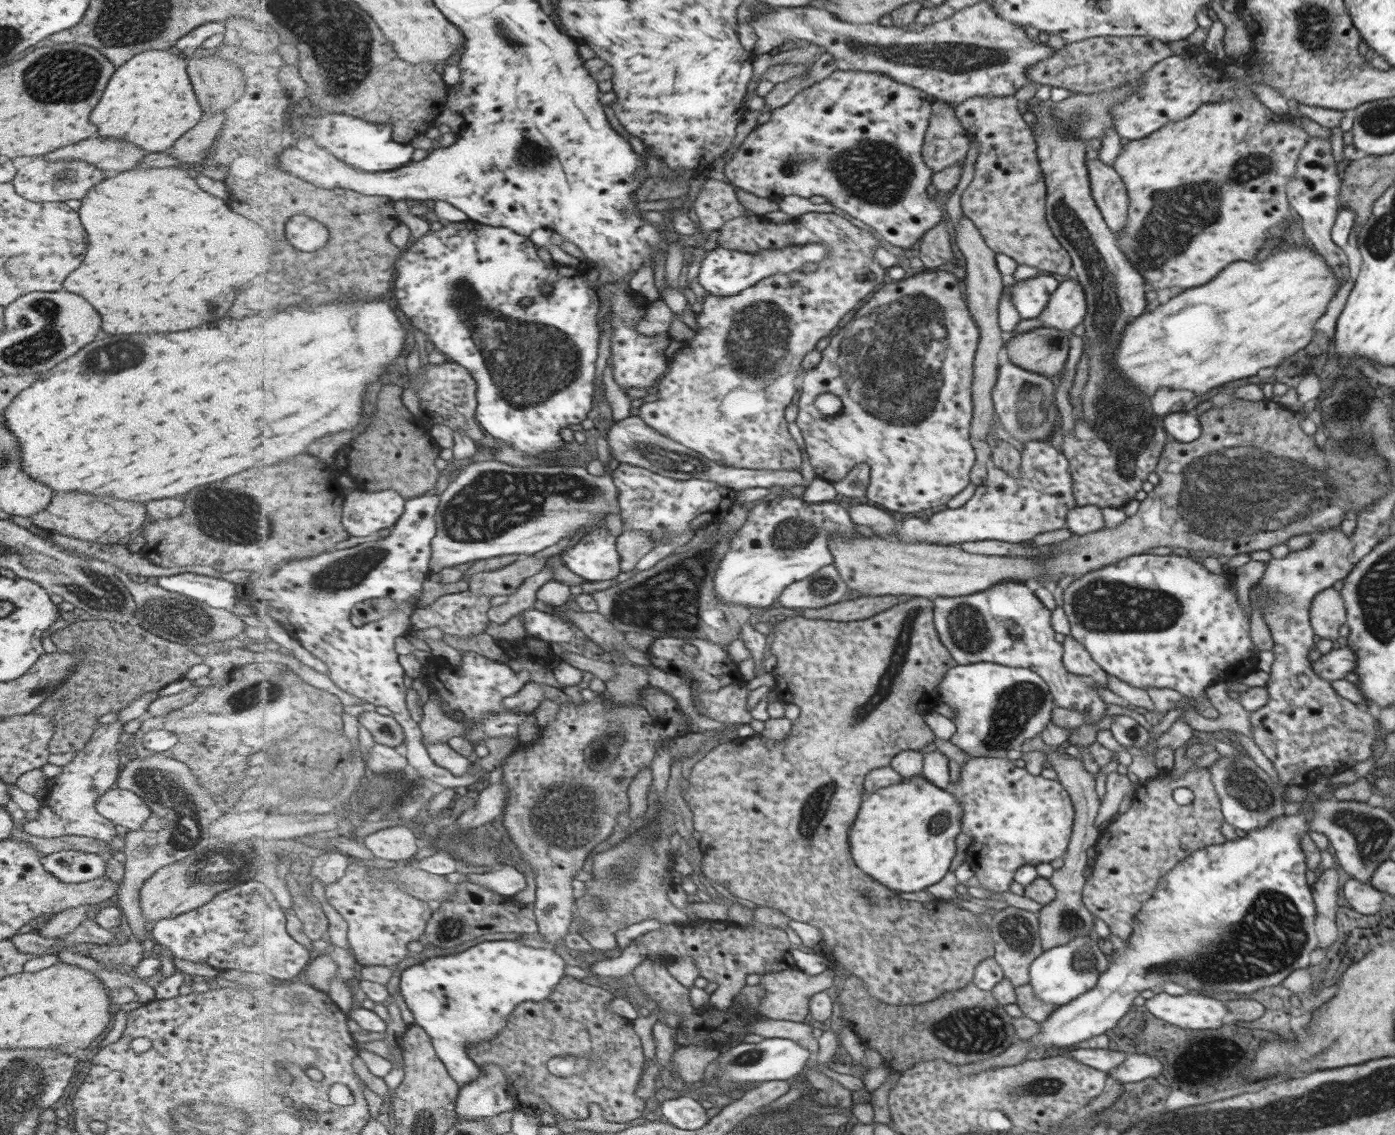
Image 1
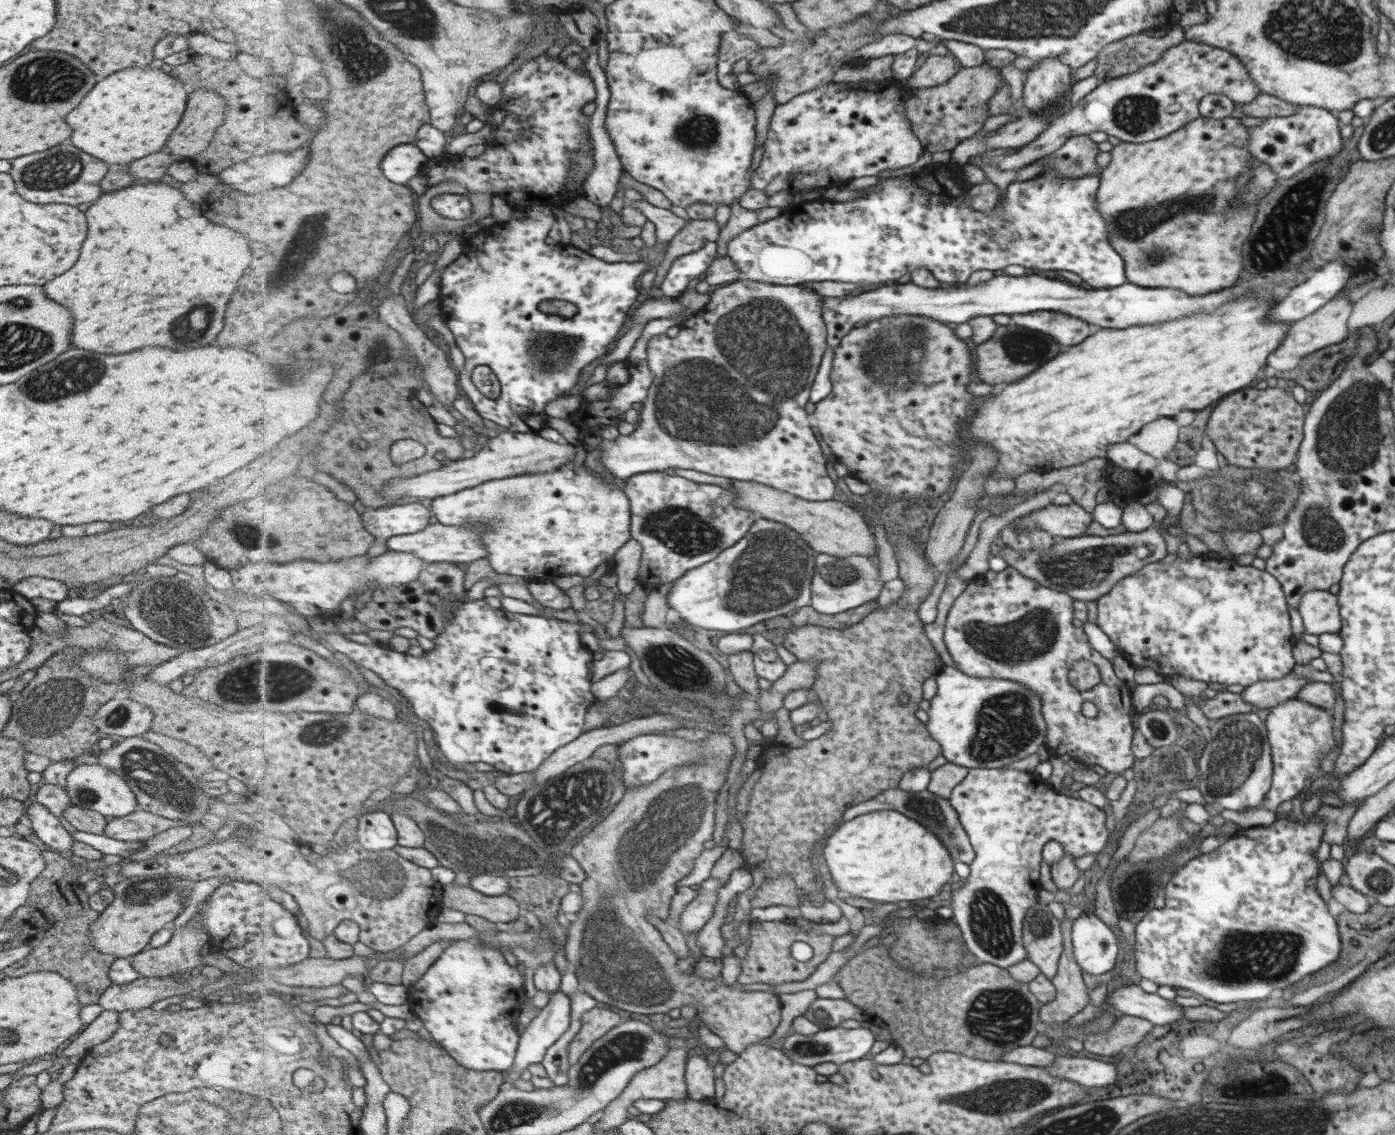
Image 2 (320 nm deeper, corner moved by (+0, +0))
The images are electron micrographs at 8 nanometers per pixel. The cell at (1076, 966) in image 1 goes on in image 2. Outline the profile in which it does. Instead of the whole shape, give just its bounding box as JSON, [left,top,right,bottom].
[1071,910,1118,974]

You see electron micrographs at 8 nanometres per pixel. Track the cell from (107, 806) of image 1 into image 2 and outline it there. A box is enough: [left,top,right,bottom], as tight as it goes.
[65,759,139,819]

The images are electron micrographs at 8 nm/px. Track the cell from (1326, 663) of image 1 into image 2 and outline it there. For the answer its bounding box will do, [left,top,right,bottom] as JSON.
[1241,672,1310,713]

